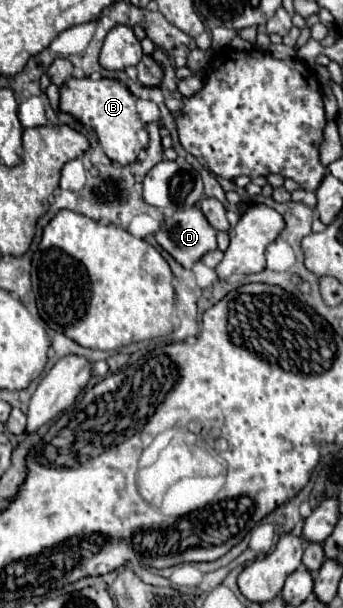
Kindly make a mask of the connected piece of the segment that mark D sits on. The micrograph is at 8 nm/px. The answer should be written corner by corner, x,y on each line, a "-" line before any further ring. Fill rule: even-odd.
188,207
162,221
156,231
156,241
184,269
192,269
204,253
216,249
216,231
198,207

